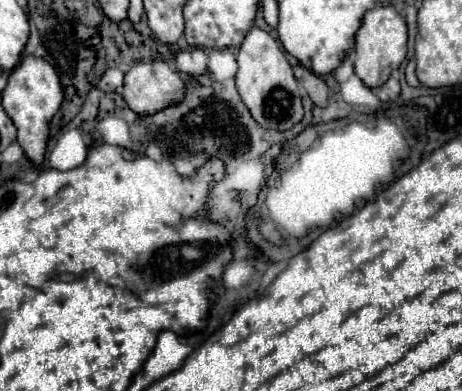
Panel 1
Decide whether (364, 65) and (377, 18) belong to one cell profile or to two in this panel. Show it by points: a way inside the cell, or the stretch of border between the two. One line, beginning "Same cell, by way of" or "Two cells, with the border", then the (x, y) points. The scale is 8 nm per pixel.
Same cell, by way of (372, 57), (374, 34)

